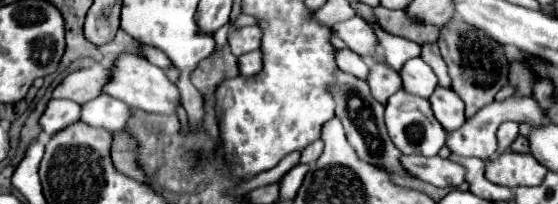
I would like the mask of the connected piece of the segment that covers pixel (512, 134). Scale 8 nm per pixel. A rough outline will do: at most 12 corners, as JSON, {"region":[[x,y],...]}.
{"region":[[516,122],[502,123],[496,133],[498,155],[510,149],[519,134]]}

